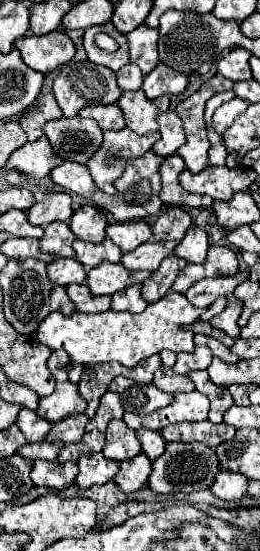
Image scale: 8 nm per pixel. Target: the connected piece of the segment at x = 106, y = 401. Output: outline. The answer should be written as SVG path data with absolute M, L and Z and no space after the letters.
M107 391L103 397L101 397L101 405L95 413L93 419L89 419L87 423L87 431L101 431L105 433L107 425L111 419L121 419L123 417L123 407L121 407L121 401L119 401L119 395L115 391Z

